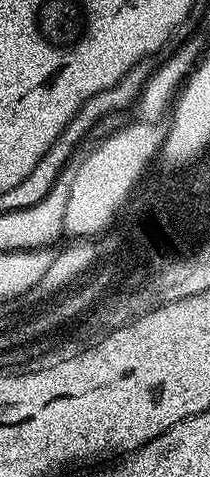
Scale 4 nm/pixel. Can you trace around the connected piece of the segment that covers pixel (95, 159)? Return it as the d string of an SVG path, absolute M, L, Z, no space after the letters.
M146 119L139 120L128 126L127 129L112 134L99 149L94 149L87 155L86 161L81 162L79 173L74 176L64 219L67 234L72 235L77 228L82 231L101 231L102 225L106 225L106 221L110 221L110 213L114 213L114 205L118 205L118 201L122 201L122 193L126 193L126 189L130 189L130 181L134 181L134 177L138 177L138 169L142 169L144 159L146 159L146 129L144 127L146 127Z

